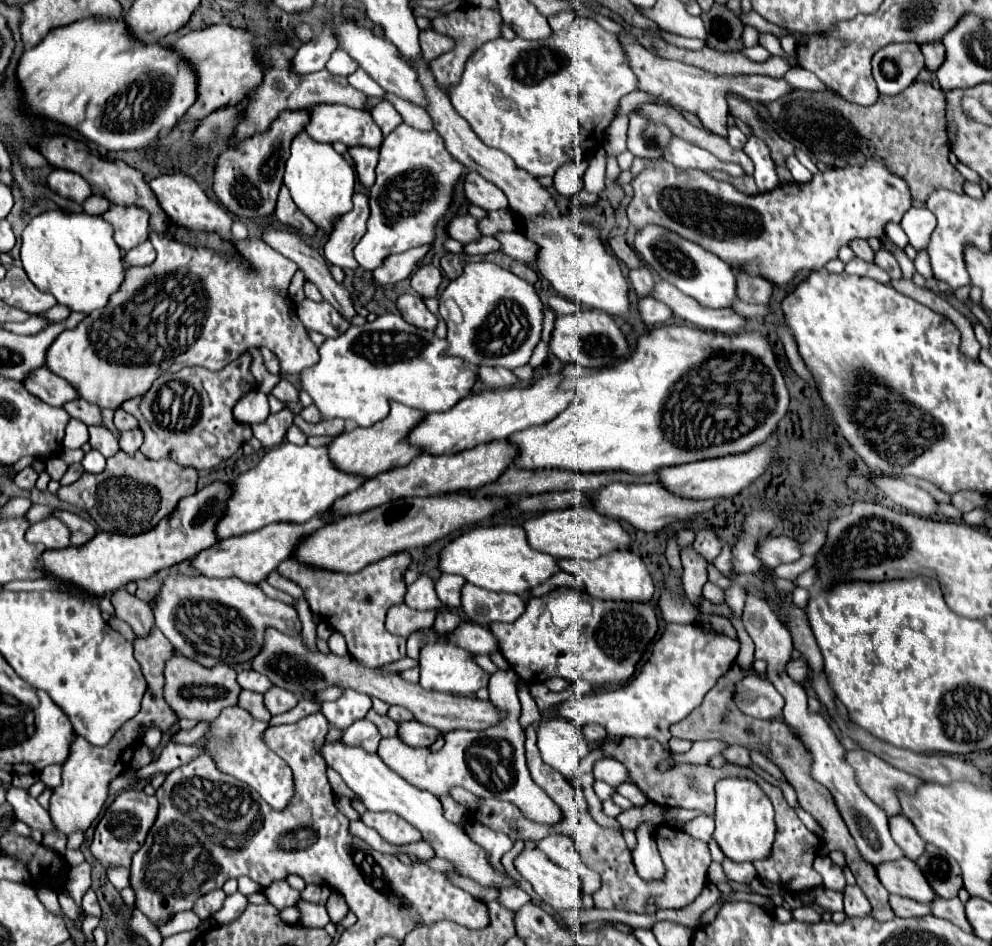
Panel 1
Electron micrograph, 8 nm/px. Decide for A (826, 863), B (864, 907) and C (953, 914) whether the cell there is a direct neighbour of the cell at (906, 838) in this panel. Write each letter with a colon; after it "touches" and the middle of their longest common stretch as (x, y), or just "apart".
A: apart
B: apart
C: apart

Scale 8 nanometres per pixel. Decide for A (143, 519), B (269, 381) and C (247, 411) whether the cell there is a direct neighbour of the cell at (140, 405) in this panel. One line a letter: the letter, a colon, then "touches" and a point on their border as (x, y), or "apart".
A: touches (168, 459)
B: touches (250, 368)
C: touches (235, 403)

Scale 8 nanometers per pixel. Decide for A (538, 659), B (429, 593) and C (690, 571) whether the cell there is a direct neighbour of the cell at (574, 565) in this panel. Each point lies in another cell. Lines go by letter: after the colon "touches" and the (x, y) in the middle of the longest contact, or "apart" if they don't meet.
A: touches (626, 601)
B: apart
C: apart

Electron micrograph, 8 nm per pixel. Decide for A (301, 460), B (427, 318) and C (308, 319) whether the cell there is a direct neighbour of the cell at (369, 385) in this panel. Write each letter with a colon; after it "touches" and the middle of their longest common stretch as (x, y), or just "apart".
A: apart
B: touches (413, 324)
C: touches (340, 334)

